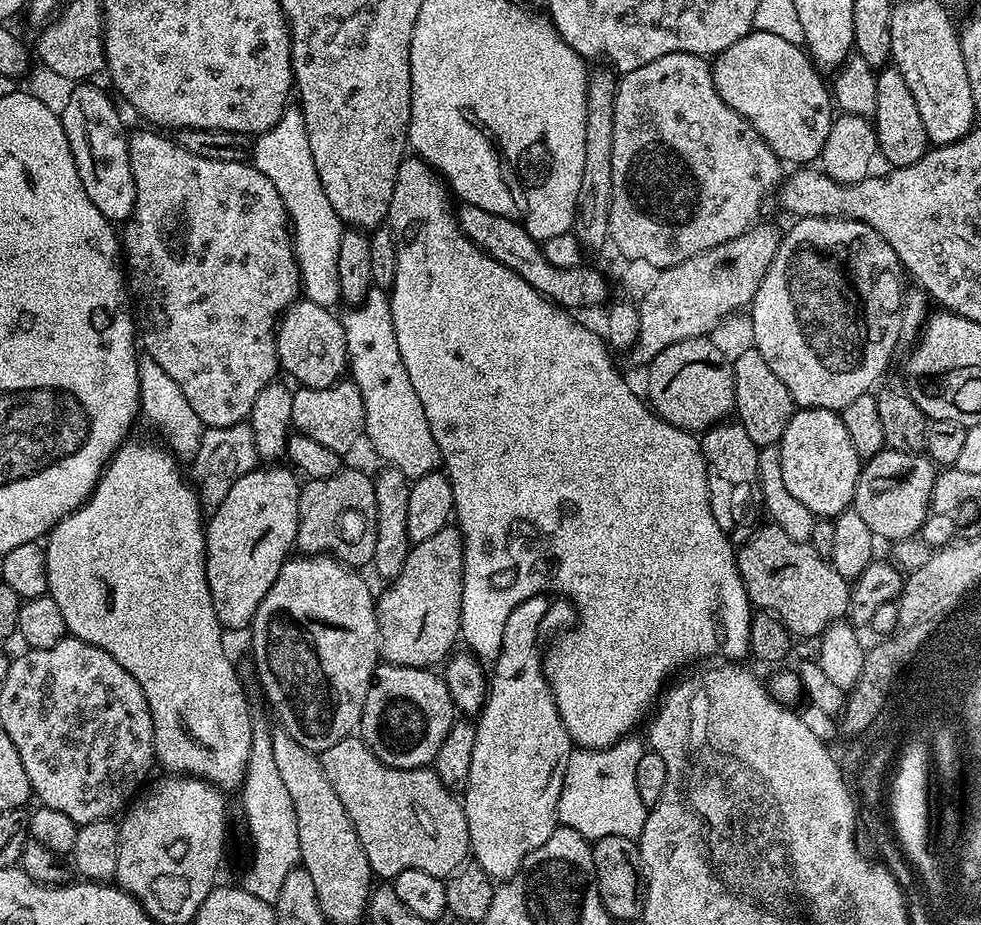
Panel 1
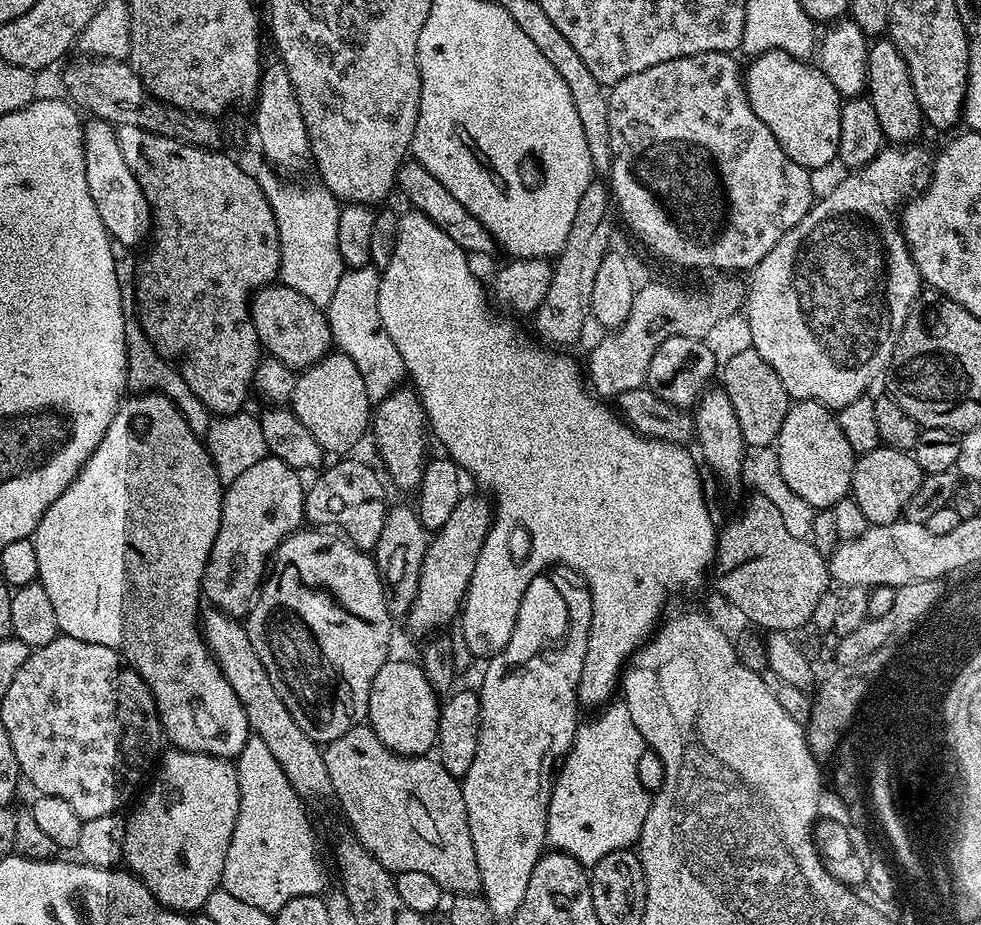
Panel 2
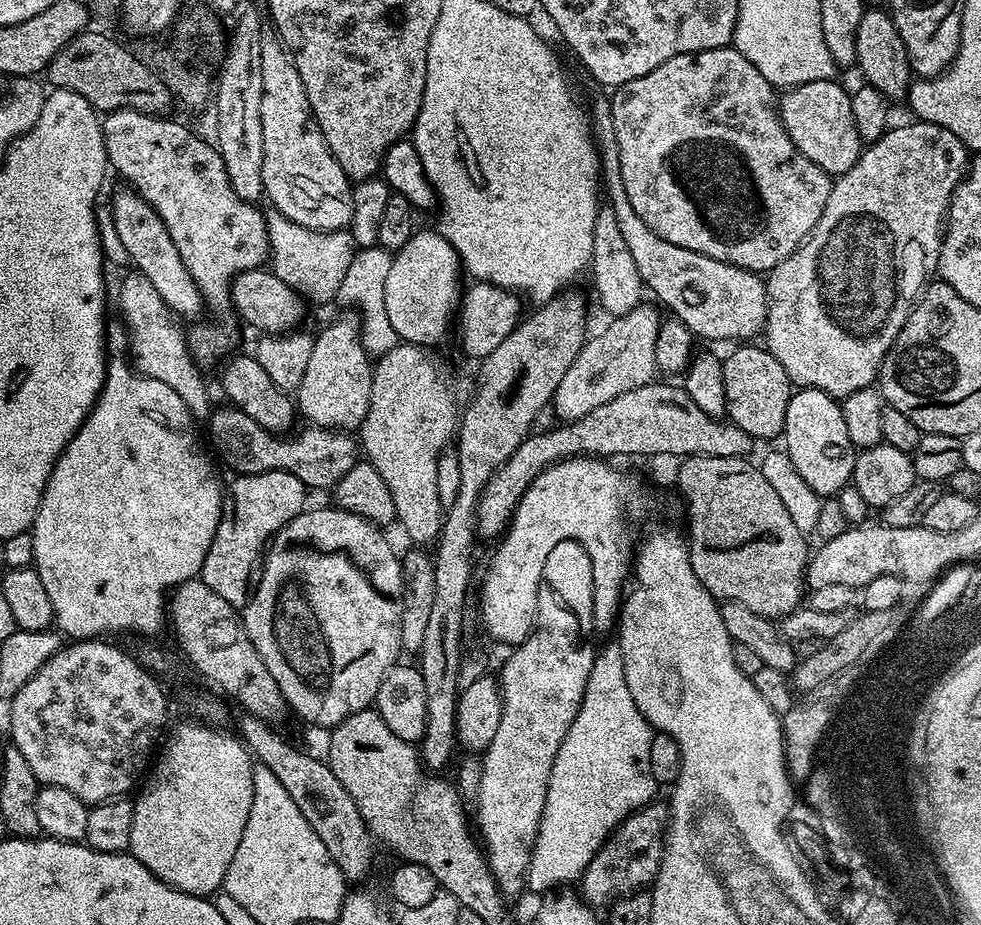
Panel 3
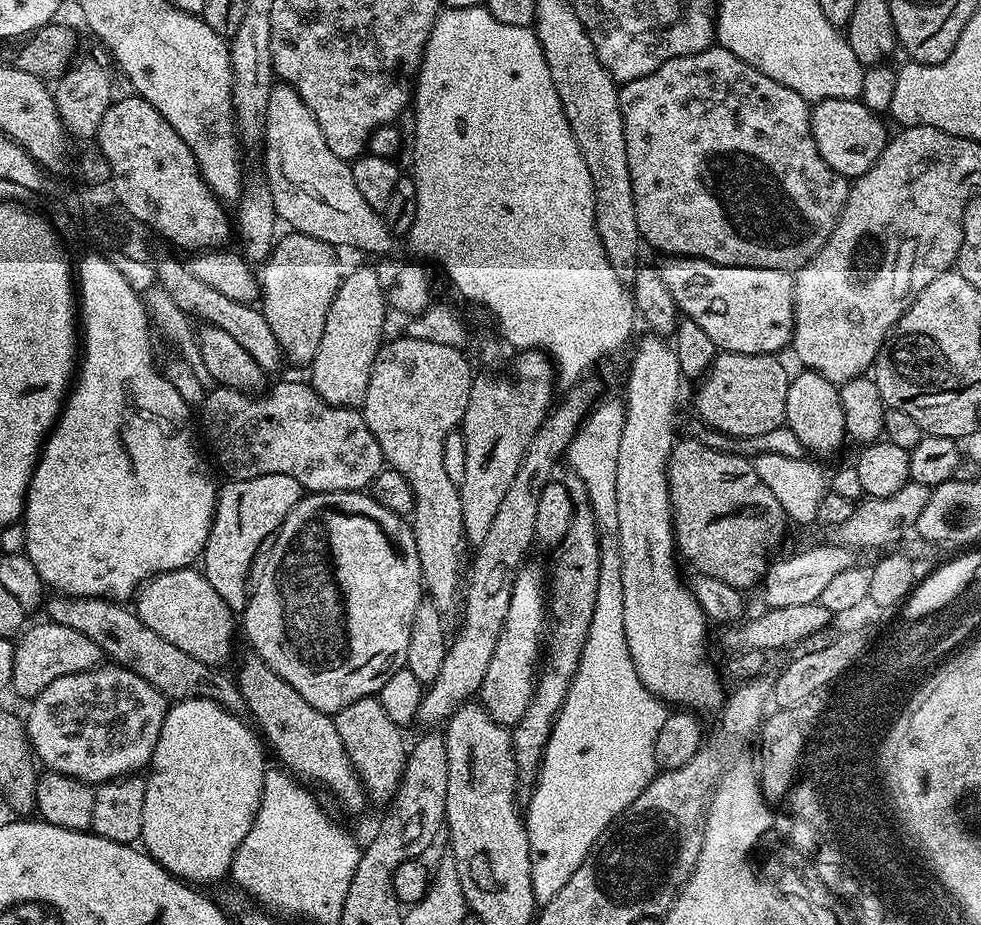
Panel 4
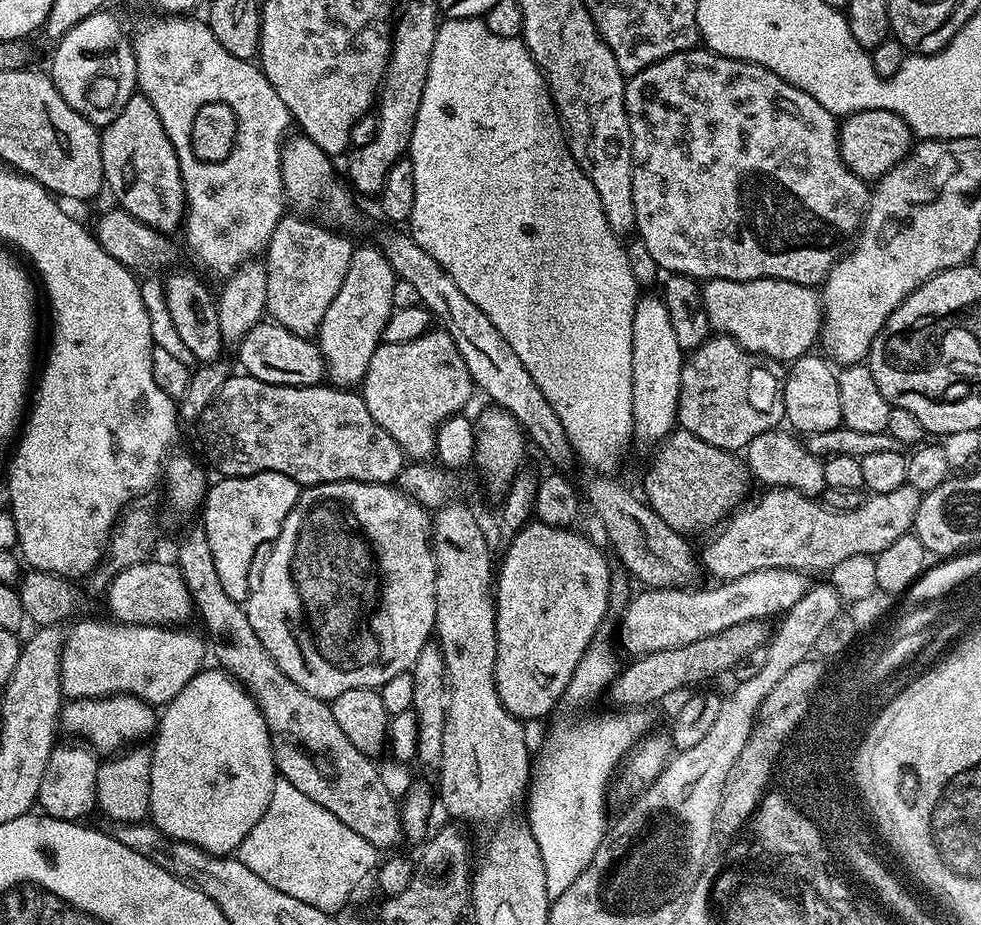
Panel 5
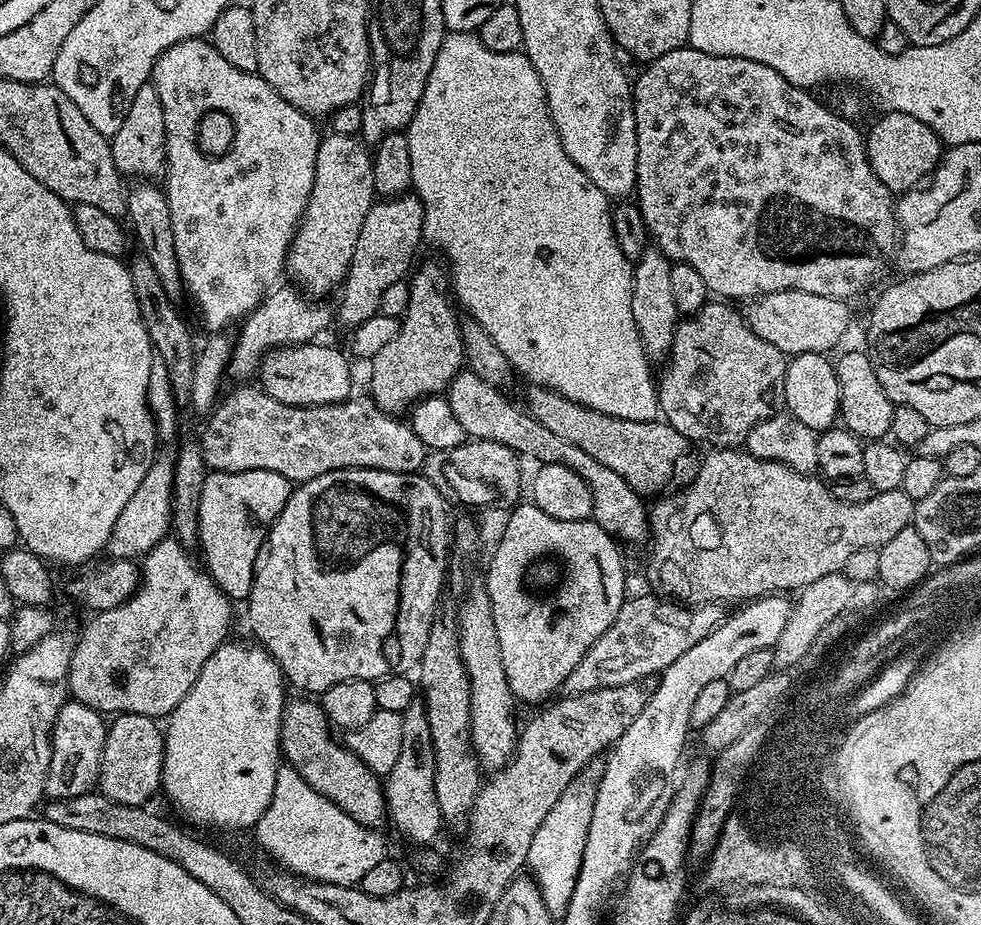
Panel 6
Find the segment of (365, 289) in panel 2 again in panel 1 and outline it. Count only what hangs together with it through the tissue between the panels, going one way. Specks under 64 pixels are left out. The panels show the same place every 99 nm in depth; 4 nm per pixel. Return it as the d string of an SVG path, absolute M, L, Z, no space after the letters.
M372 287L358 305L351 307L348 314L341 317L346 334L349 373L359 393L362 394L364 408L365 439L378 452L384 452L389 465L396 467L409 480L424 477L426 473L435 471L442 462L437 442L430 433L430 424L418 394L411 385L410 374L402 363L401 351L398 350L397 335L394 334L392 304L389 295L381 288Z

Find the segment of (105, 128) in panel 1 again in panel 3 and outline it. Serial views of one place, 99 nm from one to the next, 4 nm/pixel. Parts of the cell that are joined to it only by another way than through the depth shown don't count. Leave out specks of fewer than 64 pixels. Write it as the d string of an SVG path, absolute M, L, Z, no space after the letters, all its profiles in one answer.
M127 186L121 189L112 196L112 228L116 231L121 250L132 259L131 267L150 278L154 290L162 294L162 302L166 302L168 309L177 317L198 315L202 309L200 291L186 266L182 266L178 250L174 250L174 242L162 218L158 218L154 206L150 206L150 202L142 199L133 189Z

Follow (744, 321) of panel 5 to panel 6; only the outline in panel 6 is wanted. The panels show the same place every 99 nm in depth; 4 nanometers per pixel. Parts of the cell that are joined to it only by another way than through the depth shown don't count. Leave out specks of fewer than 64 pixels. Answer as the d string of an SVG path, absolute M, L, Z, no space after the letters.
M778 290L757 296L747 305L746 319L750 330L766 338L785 357L807 352L831 353L831 348L848 332L848 307L843 300L826 298L822 294L806 294L802 290Z

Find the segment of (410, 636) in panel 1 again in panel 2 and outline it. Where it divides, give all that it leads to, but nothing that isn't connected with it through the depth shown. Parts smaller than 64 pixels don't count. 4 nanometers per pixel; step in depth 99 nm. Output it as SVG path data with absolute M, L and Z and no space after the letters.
M484 494L476 495L480 496L461 495L446 526L438 529L429 539L424 565L420 571L418 594L406 617L409 630L416 636L428 638L439 633L443 629L440 627L451 620L453 623L461 611L464 595L468 593L470 578L474 574L474 566L478 562L478 554L482 554L482 542L486 542L486 534L490 530L494 515L489 497Z

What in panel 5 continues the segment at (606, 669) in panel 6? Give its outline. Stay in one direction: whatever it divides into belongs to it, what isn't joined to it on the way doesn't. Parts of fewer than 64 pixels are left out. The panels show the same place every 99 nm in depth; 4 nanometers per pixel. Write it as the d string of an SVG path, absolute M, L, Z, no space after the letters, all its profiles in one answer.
M771 568L770 570L754 570L750 574L742 574L742 578L725 580L715 585L717 588L700 588L697 592L688 592L687 587L682 588L650 588L645 587L631 597L624 605L620 616L620 644L629 652L629 657L649 656L662 650L674 650L682 646L690 646L690 642L698 642L707 636L718 634L738 622L751 620L767 621L768 616L779 618L806 594L810 580L803 572Z

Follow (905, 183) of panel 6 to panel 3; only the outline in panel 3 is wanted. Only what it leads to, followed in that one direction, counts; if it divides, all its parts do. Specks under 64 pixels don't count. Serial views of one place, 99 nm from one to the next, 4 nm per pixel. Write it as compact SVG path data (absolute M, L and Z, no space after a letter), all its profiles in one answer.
M835 79L822 82L806 82L797 88L789 88L779 97L778 111L786 134L798 146L814 166L818 166L835 178L850 170L858 162L862 151L862 141L858 126L854 126L854 110L849 89L836 84Z

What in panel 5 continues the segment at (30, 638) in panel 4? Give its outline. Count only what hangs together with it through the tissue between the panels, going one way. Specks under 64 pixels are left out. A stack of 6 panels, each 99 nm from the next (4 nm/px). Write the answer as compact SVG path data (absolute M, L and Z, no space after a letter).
M80 620L72 629L67 629L64 637L64 648L60 651L60 687L63 695L68 698L81 698L96 697L96 696L108 696L117 692L130 693L132 696L140 697L148 704L153 706L163 706L173 700L178 694L178 691L182 690L182 687L186 686L187 682L197 675L204 662L202 662L207 653L207 645L205 637L192 630L184 630L178 626L167 625L155 625L155 624L122 624L112 620Z

